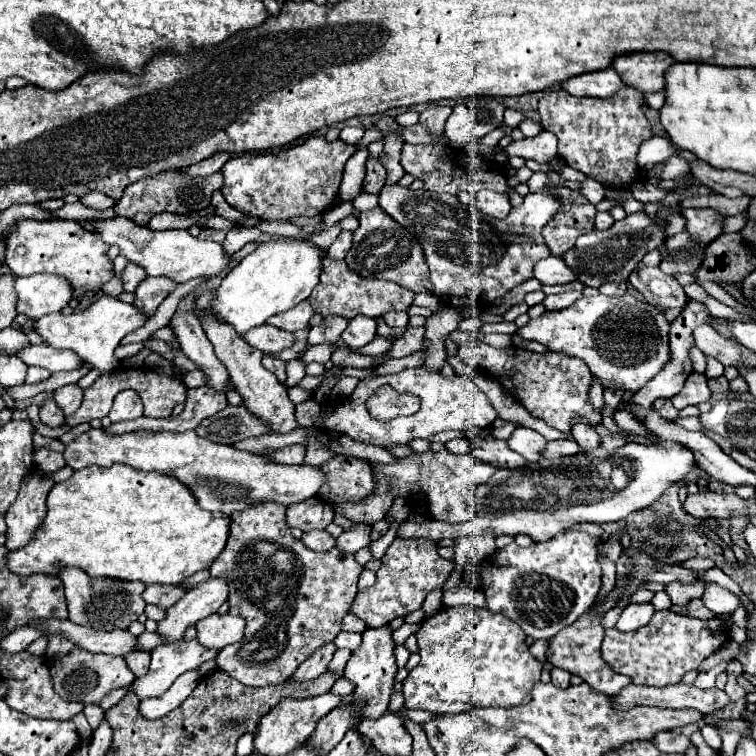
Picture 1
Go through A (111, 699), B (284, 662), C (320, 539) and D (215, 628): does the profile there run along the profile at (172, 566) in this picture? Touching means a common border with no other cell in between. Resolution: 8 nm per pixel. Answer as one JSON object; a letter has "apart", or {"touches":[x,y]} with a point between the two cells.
{"A":"apart","B":{"touches":[224,544]},"C":"apart","D":"apart"}

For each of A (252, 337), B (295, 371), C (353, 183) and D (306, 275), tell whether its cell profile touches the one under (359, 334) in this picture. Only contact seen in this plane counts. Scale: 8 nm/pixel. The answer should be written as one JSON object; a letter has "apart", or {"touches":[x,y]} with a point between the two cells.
{"A":"apart","B":"apart","C":"apart","D":"apart"}

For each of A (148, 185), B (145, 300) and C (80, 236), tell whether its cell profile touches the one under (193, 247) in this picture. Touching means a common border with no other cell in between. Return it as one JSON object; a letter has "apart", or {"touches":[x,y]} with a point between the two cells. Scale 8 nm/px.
{"A":{"touches":[132,219]},"B":{"touches":[163,276]},"C":{"touches":[100,238]}}

